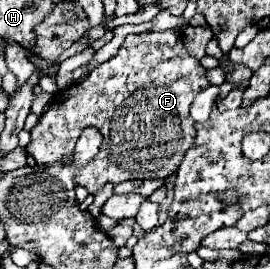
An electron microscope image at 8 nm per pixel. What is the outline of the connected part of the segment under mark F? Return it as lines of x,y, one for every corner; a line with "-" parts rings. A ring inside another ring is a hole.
176,31
128,35
112,59
92,69
92,73
84,81
74,83
68,89
56,93
50,109
44,111
38,123
32,127
30,131
32,141
28,143
26,151
36,159
36,163
48,165
50,161
58,161
70,155
80,131
88,125
94,125
100,129
104,141
94,163
86,165
86,169
80,169
78,177
74,177
76,185
82,185
88,189
88,193
94,193
98,187
102,187
108,181
122,183
128,179
152,179
152,177
166,179
178,169
184,153
194,143
196,129
190,117
190,105
204,87
208,87
206,69
198,63
198,59
194,59
186,51

